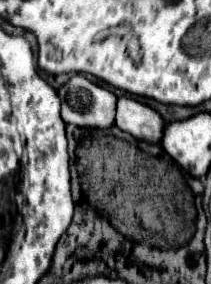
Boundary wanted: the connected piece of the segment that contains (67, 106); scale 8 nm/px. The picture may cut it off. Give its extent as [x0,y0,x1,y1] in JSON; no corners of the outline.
[60,75,118,129]

